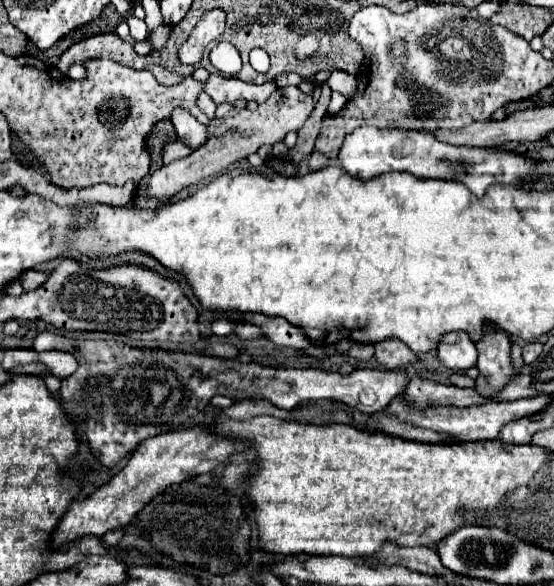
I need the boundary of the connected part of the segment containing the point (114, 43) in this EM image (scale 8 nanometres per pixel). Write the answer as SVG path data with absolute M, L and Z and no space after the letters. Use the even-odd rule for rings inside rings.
M99 33L93 37L87 37L75 45L71 45L59 59L57 69L61 73L67 73L67 67L71 63L81 63L87 57L109 57L115 63L133 67L135 59L138 59L137 53L133 51L131 43L123 41L117 33Z

